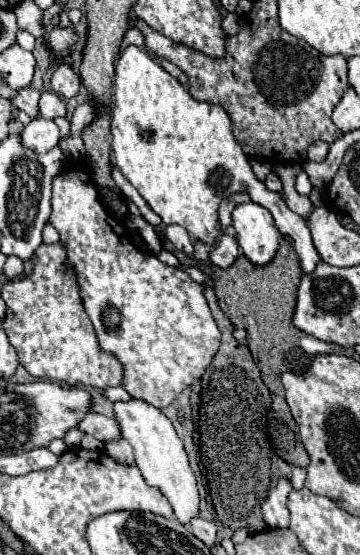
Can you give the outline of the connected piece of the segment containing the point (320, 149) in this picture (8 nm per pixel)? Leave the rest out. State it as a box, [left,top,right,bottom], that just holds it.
[308,142,330,162]

